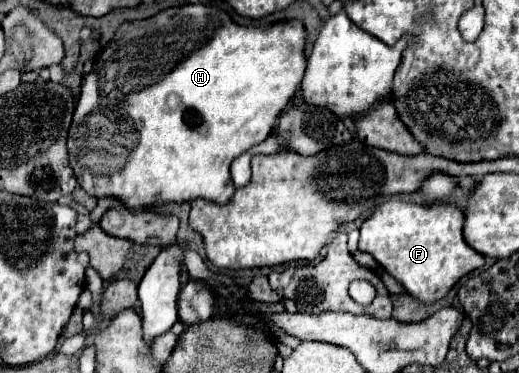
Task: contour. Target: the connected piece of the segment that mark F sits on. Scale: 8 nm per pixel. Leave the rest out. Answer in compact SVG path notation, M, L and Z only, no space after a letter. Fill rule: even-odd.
M388 199L382 203L360 227L360 251L370 253L394 279L402 281L406 291L422 303L434 303L446 297L446 293L470 271L484 265L484 255L474 251L462 235L464 211L454 203L418 205L402 199Z

